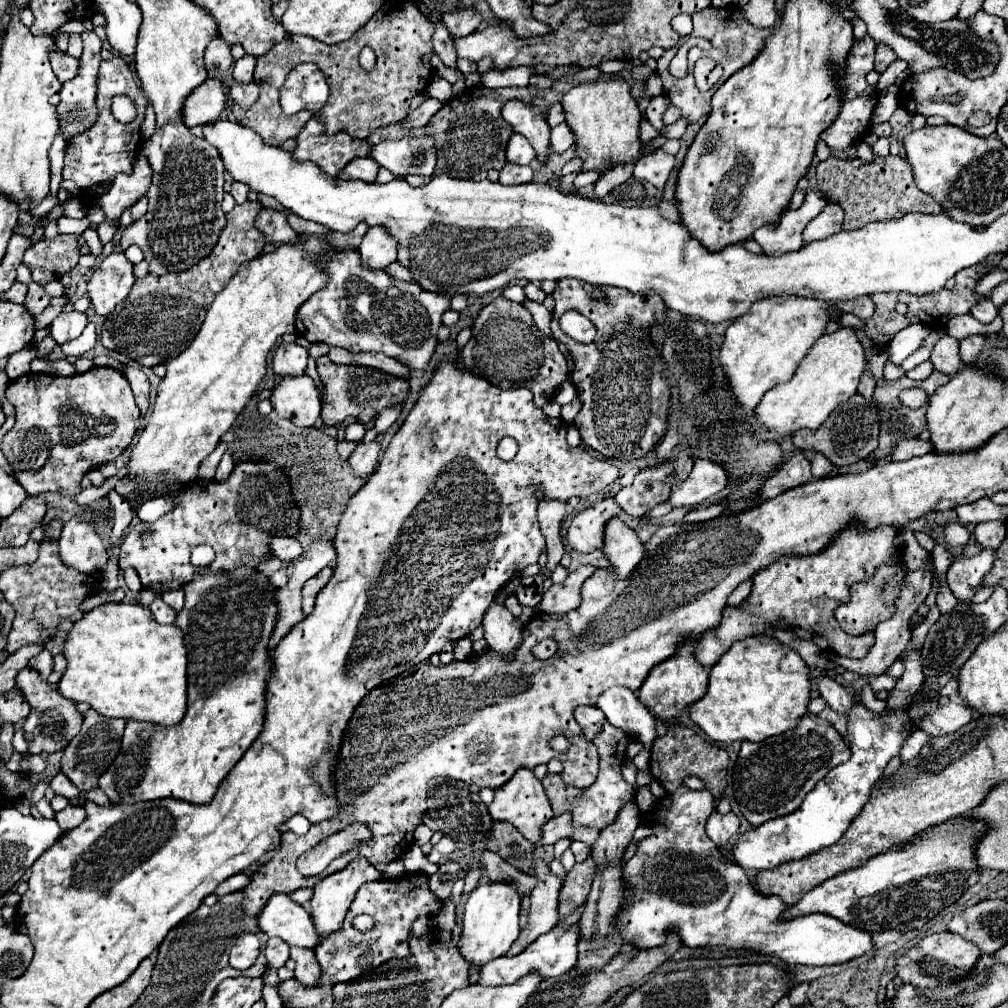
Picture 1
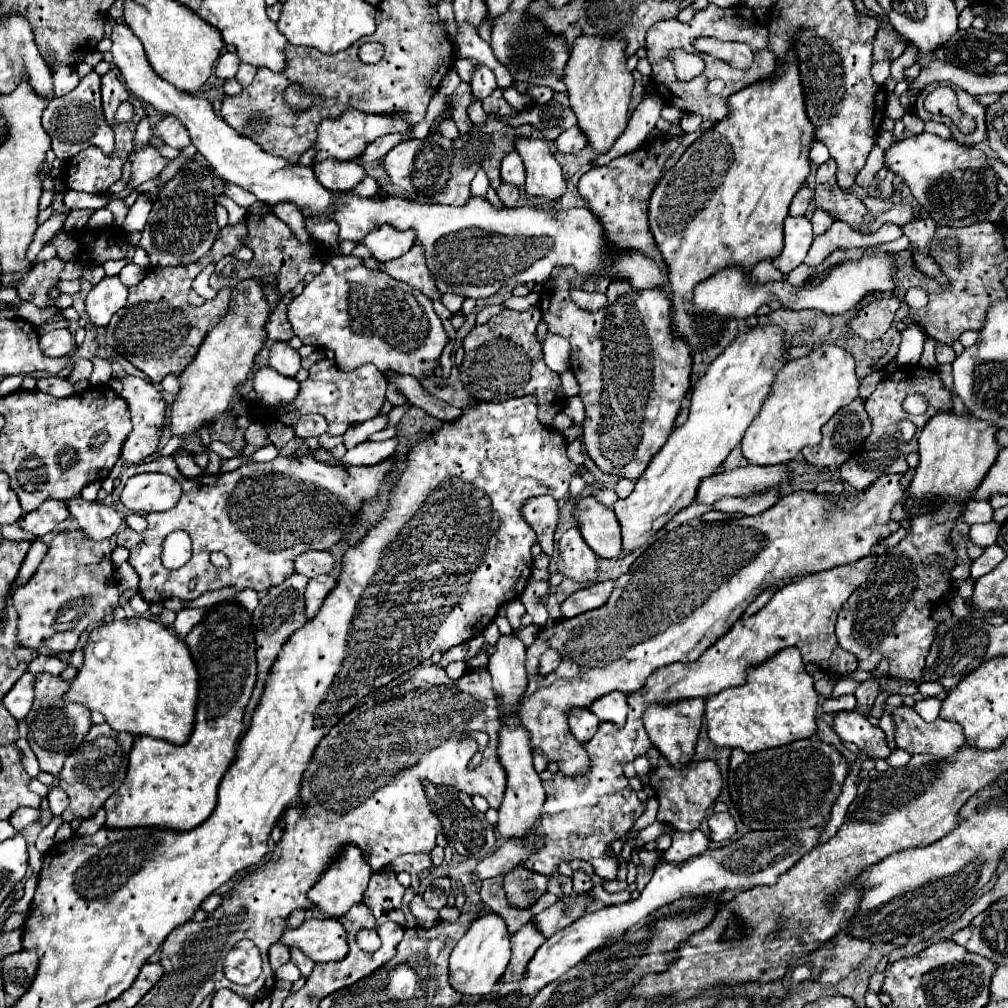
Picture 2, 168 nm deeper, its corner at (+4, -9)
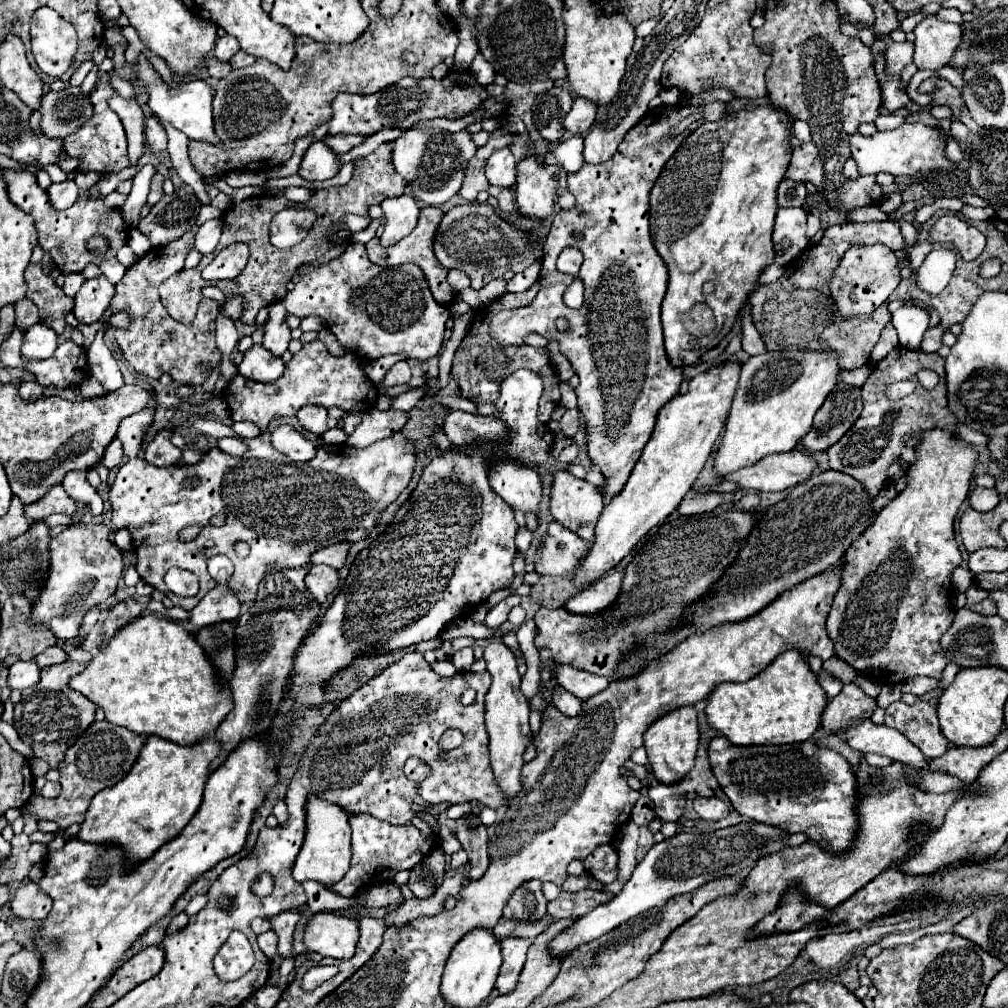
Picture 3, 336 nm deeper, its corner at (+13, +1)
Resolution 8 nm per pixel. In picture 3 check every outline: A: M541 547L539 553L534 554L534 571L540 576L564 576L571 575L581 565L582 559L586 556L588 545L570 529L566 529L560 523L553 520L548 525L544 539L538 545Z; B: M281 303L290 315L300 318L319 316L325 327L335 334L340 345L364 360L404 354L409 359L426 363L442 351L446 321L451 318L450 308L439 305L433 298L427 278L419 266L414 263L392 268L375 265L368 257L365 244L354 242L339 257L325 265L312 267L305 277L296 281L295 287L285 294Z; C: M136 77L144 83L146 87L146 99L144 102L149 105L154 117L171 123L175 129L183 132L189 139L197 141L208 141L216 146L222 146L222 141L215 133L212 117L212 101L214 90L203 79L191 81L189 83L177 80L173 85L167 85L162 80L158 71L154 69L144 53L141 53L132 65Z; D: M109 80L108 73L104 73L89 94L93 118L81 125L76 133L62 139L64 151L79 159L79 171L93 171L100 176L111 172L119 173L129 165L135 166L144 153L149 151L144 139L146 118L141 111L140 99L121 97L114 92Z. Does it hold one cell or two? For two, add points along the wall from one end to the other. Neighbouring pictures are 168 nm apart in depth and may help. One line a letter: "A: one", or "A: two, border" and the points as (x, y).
A: one
B: one
C: one
D: two, border (114, 92), (107, 100), (107, 104), (122, 123), (127, 142), (127, 161), (129, 164)

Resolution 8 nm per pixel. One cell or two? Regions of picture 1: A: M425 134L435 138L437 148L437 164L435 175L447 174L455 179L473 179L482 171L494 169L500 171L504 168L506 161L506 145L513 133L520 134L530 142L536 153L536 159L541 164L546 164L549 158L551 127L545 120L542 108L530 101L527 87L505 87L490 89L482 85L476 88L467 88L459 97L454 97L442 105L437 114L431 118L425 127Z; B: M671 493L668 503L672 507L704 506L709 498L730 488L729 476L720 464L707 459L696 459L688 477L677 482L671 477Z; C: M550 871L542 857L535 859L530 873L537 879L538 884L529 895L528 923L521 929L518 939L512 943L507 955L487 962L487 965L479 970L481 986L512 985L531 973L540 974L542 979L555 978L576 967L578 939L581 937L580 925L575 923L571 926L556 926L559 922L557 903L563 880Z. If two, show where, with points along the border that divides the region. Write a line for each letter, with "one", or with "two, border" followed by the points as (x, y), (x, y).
A: two, border (530, 101), (511, 99), (501, 109), (501, 115), (511, 126), (513, 132)
B: one
C: two, border (555, 927), (538, 936), (516, 955), (507, 955)

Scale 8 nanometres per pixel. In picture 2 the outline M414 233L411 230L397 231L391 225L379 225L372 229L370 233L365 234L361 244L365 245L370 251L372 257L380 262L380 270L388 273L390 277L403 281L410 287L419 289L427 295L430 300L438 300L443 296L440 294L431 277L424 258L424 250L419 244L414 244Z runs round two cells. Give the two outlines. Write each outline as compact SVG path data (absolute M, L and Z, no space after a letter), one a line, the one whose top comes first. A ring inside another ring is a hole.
M379 225L365 234L361 244L365 245L372 257L382 264L408 253L415 245L414 239L411 230L397 231L391 225Z
M419 244L413 245L402 257L380 264L379 269L388 273L390 277L423 291L430 300L438 300L443 296L436 289L431 271L425 262L424 250Z

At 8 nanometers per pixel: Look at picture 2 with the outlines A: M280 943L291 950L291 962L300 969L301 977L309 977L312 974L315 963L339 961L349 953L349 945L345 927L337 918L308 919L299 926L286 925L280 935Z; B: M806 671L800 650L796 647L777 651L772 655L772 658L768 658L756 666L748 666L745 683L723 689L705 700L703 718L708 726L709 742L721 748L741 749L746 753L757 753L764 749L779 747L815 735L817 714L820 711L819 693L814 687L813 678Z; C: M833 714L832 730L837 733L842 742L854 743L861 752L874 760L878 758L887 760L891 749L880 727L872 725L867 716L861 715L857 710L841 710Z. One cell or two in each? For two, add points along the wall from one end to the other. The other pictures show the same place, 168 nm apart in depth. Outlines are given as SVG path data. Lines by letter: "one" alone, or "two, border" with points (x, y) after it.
A: two, border (291, 950), (297, 948), (315, 962)
B: one
C: one

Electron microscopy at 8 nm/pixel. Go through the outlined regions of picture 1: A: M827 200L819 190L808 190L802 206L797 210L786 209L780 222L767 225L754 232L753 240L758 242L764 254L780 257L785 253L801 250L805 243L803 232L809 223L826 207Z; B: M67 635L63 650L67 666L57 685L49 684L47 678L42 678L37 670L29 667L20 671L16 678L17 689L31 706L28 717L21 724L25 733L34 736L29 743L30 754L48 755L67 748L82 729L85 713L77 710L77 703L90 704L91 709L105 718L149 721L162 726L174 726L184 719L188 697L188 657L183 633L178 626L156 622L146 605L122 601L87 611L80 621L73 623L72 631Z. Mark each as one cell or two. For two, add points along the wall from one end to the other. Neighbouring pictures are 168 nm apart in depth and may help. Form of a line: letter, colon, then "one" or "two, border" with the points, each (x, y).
A: one
B: two, border (57, 685), (57, 689), (65, 697), (77, 702)

